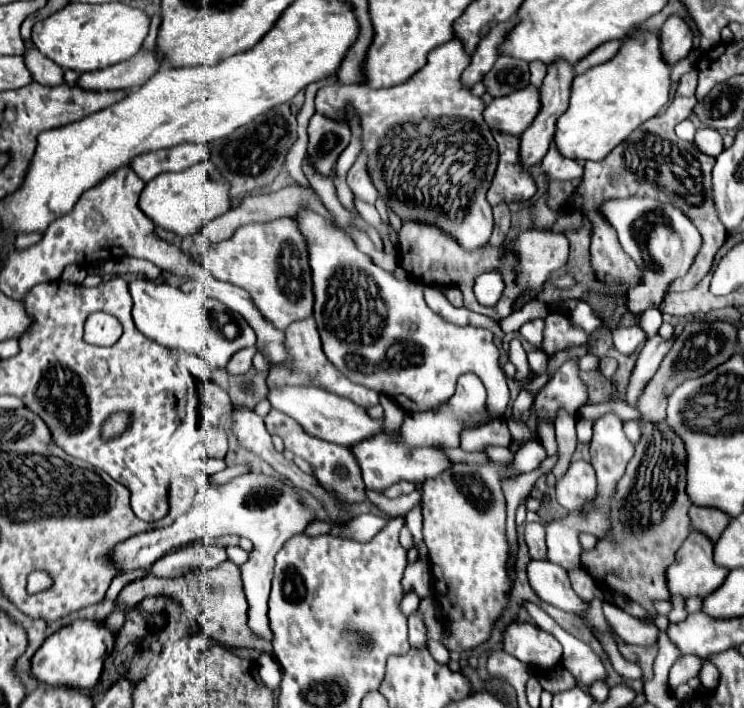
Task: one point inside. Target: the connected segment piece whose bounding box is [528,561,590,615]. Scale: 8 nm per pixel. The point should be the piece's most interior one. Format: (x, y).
(551, 583)

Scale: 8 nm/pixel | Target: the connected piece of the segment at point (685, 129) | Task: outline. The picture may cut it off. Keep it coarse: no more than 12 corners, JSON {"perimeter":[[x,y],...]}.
{"perimeter":[[682,121],[676,135],[684,141],[694,141],[696,127],[692,121]]}

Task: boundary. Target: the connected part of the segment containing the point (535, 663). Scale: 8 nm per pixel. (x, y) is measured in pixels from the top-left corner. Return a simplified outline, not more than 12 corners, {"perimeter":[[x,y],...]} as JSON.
{"perimeter":[[512,623],[504,651],[534,671],[550,671],[562,645],[534,623]]}

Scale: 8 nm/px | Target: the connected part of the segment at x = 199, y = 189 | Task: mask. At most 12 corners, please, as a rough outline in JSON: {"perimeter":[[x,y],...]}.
{"perimeter":[[210,161],[146,183],[138,207],[156,227],[194,237],[230,209]]}

